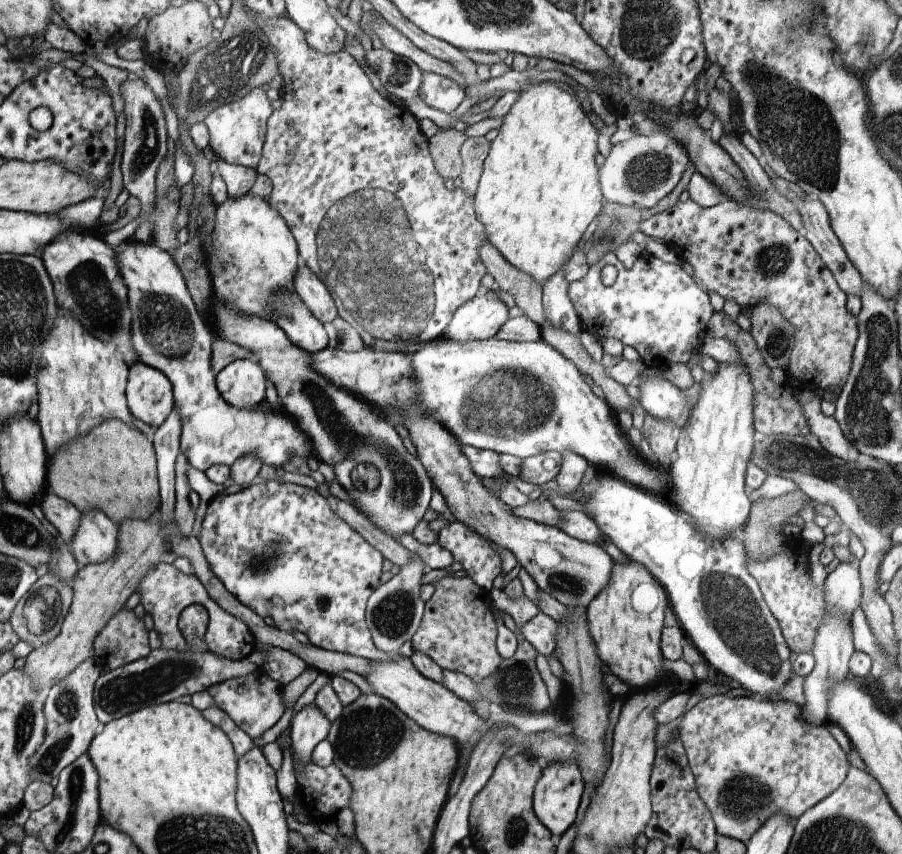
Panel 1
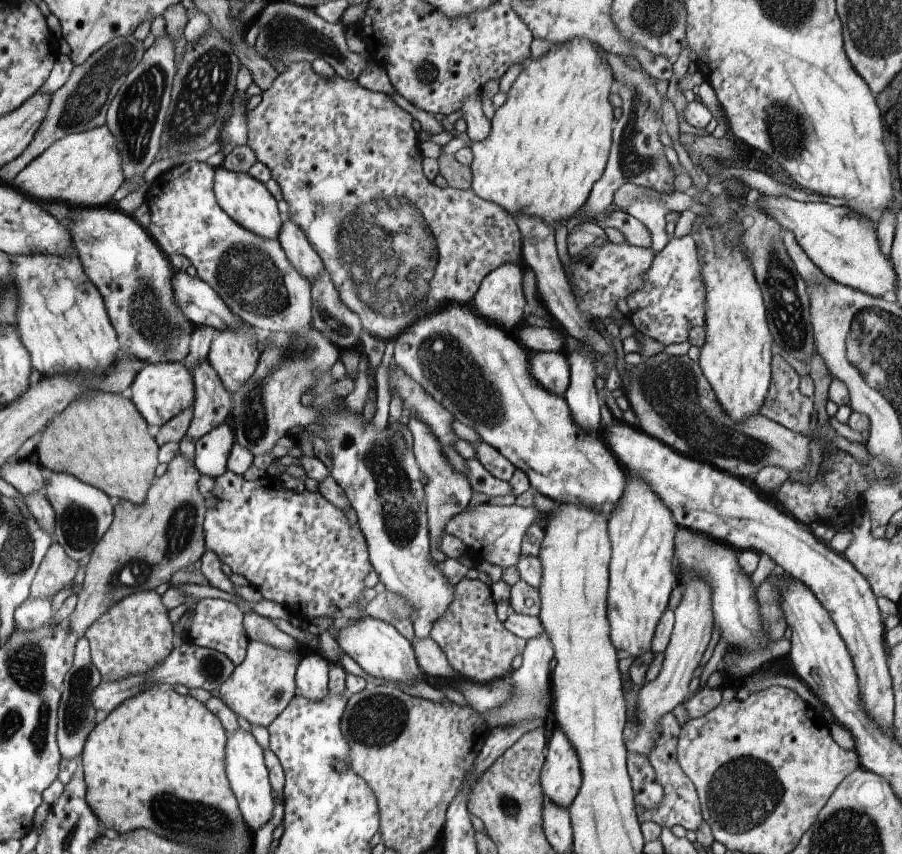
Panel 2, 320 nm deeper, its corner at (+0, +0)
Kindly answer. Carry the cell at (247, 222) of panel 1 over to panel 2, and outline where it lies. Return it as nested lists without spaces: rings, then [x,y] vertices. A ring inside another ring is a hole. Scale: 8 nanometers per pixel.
[[[222,165],[216,169],[214,193],[217,203],[242,228],[254,232],[254,235],[264,240],[279,240],[285,216],[278,210],[276,198],[261,181],[250,176],[248,172],[232,172]]]

